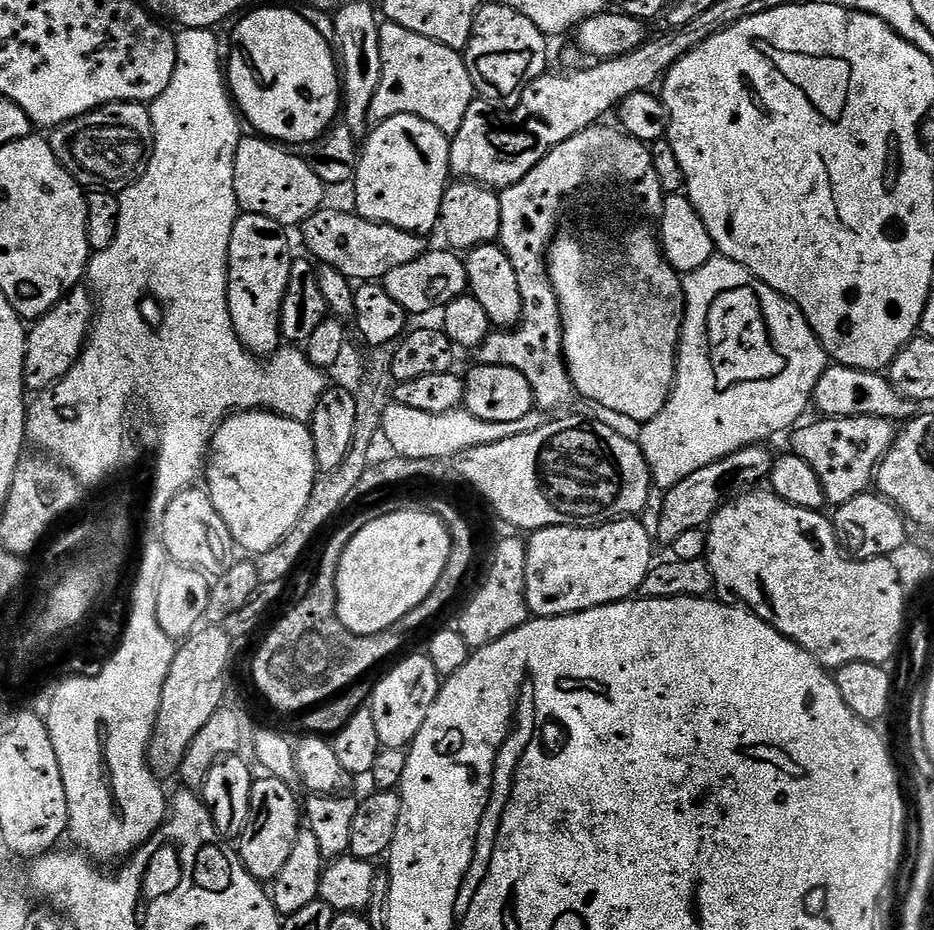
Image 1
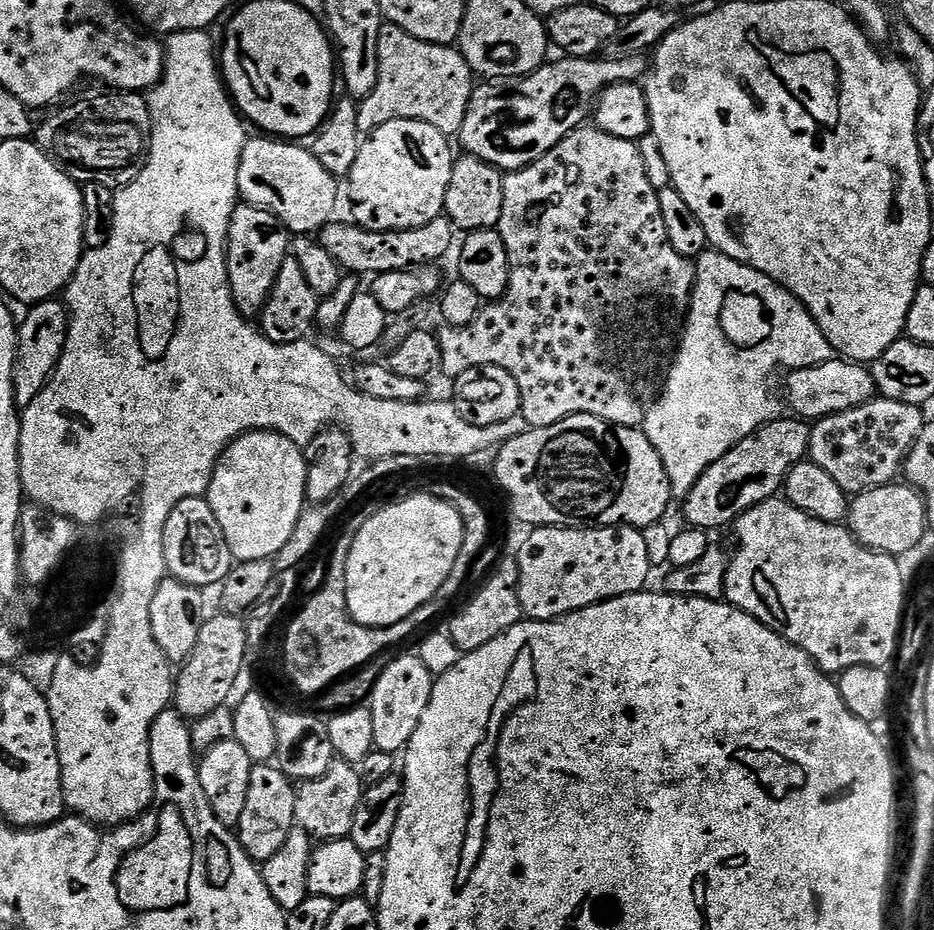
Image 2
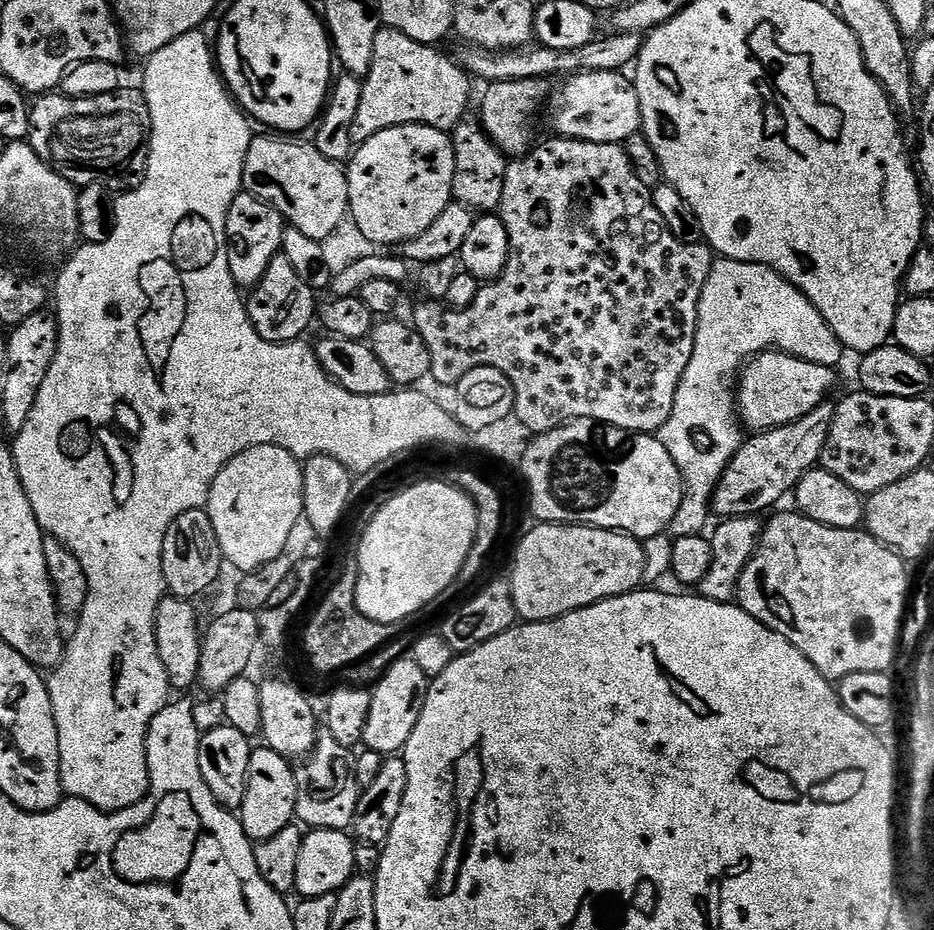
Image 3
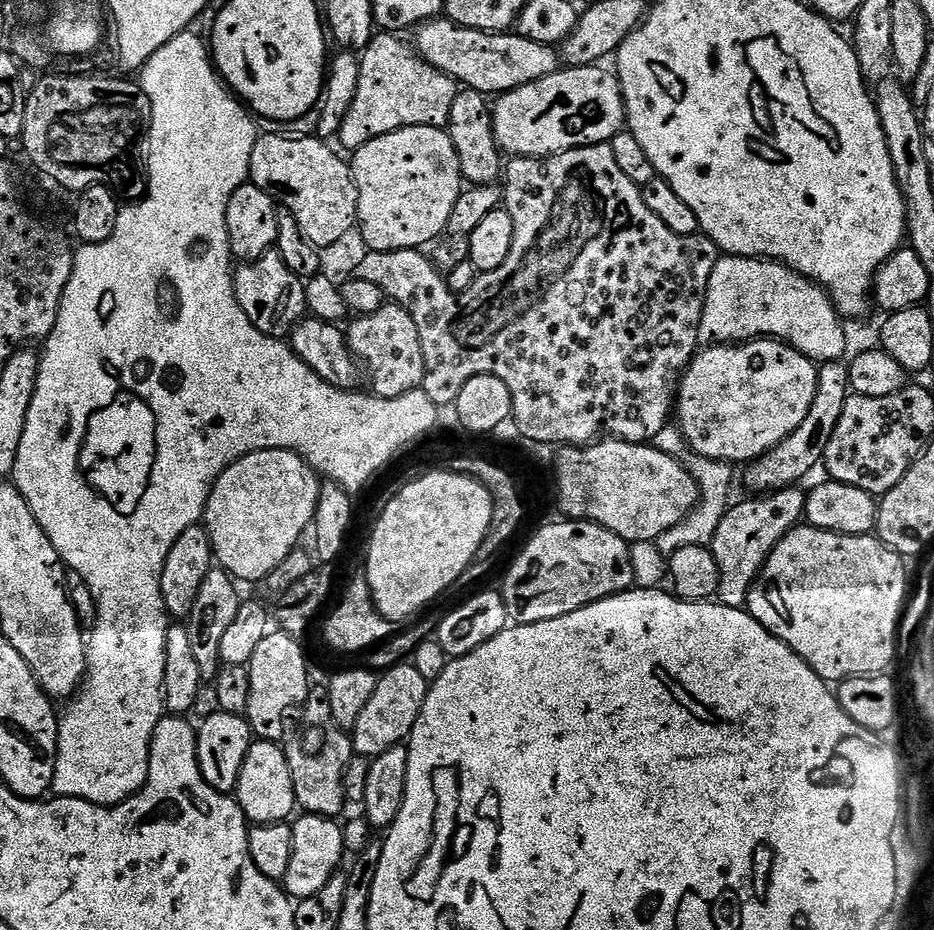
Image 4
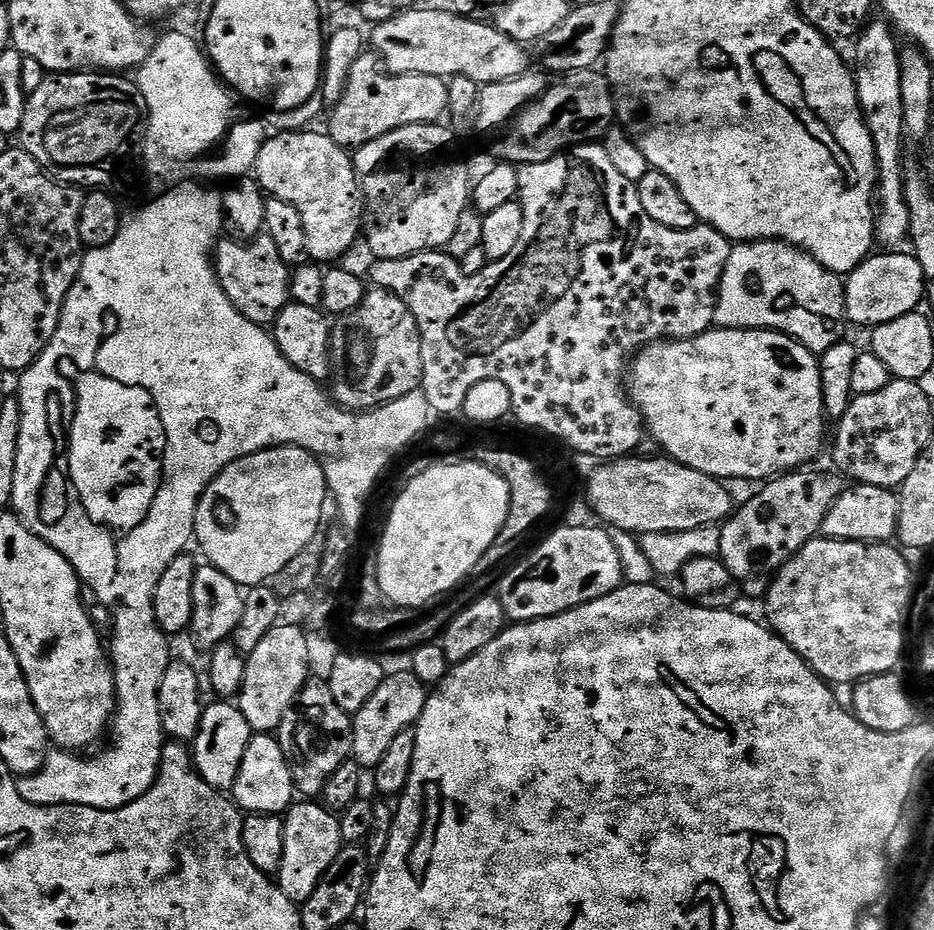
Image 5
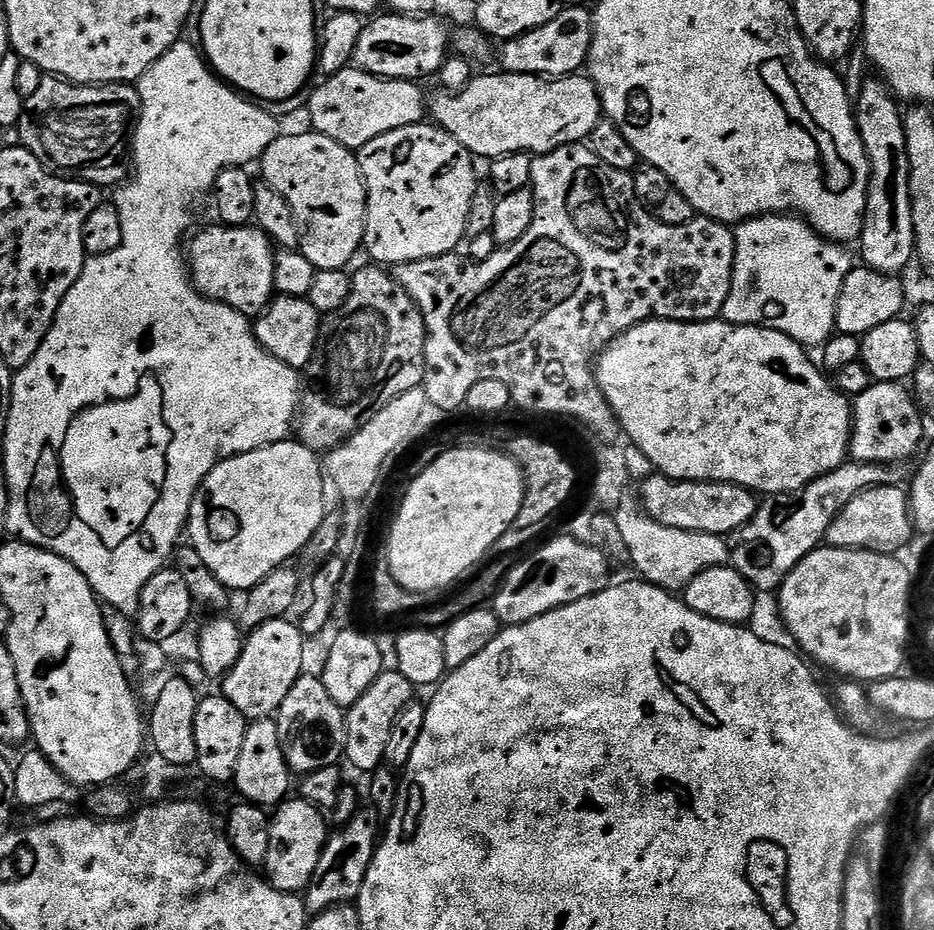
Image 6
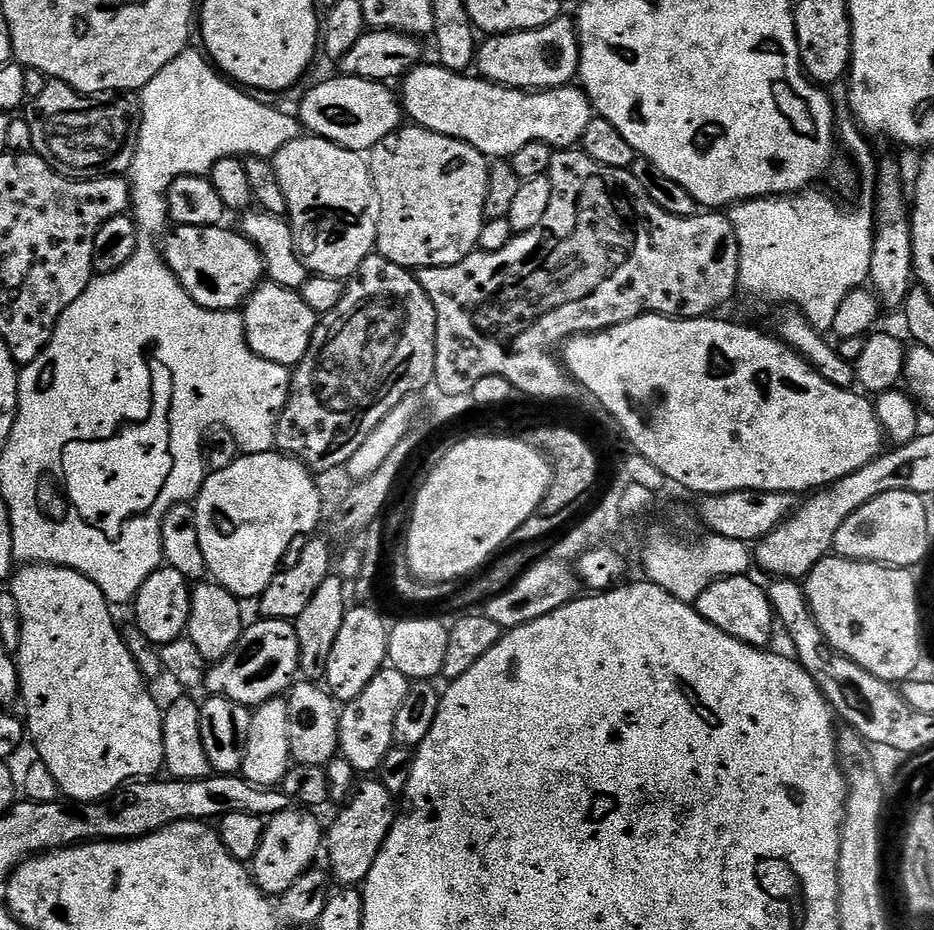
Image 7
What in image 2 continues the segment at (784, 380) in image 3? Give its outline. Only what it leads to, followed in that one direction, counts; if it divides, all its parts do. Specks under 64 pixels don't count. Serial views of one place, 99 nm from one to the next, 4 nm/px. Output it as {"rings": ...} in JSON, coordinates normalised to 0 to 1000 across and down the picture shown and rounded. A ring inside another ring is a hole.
{"rings":[[[891,385],[895,387],[887,387],[883,386],[876,394],[872,394],[870,396],[853,396],[852,399],[843,401],[842,409],[844,409],[844,430],[842,426],[842,434],[849,439],[851,446],[853,448],[860,449],[865,454],[873,454],[879,452],[881,447],[892,447],[893,445],[897,445],[898,443],[905,443],[906,441],[910,441],[911,439],[918,439],[919,437],[923,437],[924,434],[931,433],[933,430],[939,429],[940,423],[938,420],[938,412],[936,411],[936,406],[934,405],[933,399],[926,392],[919,391],[910,387],[906,387],[903,385]]]}

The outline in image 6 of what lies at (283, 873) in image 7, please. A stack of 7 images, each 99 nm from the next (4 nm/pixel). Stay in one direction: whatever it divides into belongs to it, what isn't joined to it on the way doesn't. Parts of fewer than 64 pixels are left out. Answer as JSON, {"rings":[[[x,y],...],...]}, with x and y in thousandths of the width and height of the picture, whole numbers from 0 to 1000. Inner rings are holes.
{"rings":[[[308,858],[290,874],[289,918],[285,918],[285,945],[300,959],[321,961],[329,956],[330,949],[336,944],[336,935],[340,935],[340,927],[345,923],[345,914],[351,909],[353,889],[347,883],[348,874],[344,870],[332,867],[332,862],[320,858]]]}

